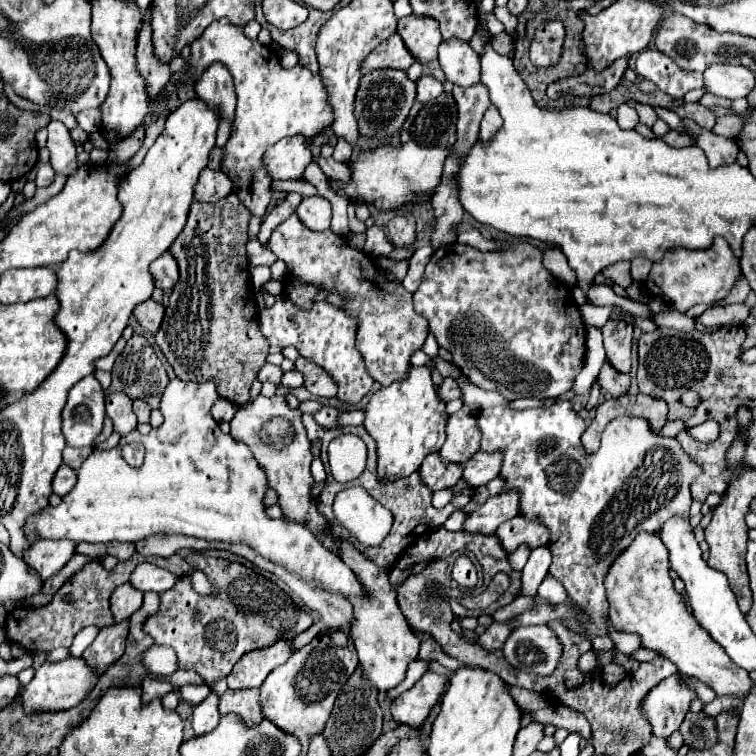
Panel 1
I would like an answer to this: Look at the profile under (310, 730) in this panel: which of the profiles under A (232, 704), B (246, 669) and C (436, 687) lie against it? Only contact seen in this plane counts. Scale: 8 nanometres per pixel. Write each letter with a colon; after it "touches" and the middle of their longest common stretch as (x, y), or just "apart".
A: touches (259, 703)
B: touches (276, 668)
C: apart

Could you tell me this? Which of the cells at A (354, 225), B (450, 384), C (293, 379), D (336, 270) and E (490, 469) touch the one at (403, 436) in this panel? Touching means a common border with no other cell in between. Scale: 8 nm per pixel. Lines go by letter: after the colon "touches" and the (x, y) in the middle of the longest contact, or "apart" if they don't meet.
A: apart
B: touches (439, 396)
C: apart
D: touches (398, 380)
E: apart

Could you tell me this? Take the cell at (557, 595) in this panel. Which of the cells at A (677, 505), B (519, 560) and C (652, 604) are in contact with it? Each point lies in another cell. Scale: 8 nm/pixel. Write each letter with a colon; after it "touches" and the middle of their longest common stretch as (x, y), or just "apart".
A: touches (563, 588)
B: apart
C: apart

